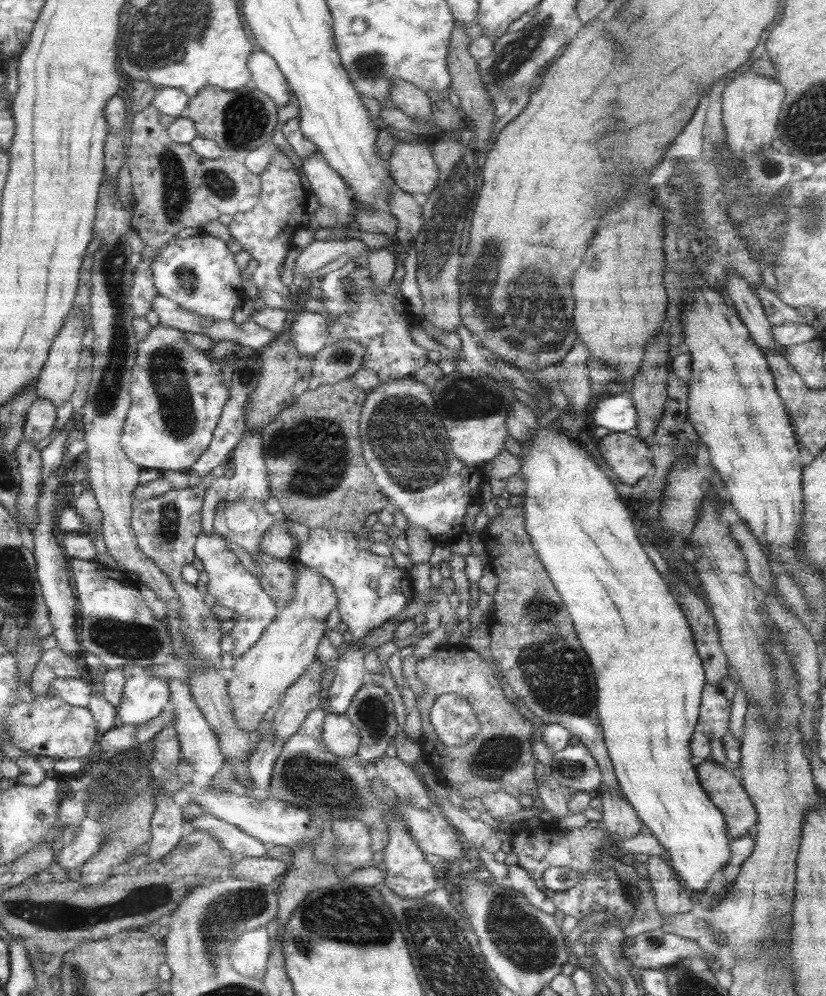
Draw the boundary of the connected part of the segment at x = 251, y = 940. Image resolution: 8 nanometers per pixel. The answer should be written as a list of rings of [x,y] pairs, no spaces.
[[[266,925],[238,935],[230,945],[232,968],[244,977],[262,980],[270,956],[270,936]]]

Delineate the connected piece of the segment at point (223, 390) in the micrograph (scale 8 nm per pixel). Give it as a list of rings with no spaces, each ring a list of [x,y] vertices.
[[[160,323],[150,329],[150,332],[139,342],[139,346],[137,347],[137,358],[131,372],[131,385],[129,390],[131,394],[131,406],[125,419],[122,435],[120,436],[120,446],[122,446],[122,450],[124,450],[126,456],[128,456],[128,460],[137,464],[142,470],[161,472],[172,470],[172,472],[184,472],[192,468],[192,465],[196,463],[198,457],[210,446],[214,429],[219,422],[226,401],[228,401],[229,389],[224,383],[221,369],[222,365],[223,363],[211,358],[209,351],[197,350],[194,346],[188,344],[185,334],[183,334],[180,329],[172,328],[170,325],[161,325]]]

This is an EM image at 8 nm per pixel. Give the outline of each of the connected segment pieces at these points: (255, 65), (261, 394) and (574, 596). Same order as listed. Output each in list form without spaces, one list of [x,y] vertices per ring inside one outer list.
[[[257,48],[252,50],[248,58],[248,70],[256,88],[269,96],[280,108],[290,102],[291,88],[280,73],[276,61],[269,54]]]
[[[291,332],[280,333],[256,355],[260,365],[260,378],[248,398],[245,409],[246,431],[261,431],[284,409],[290,407],[300,394],[308,390],[312,372],[312,357],[301,356],[295,348]]]
[[[536,395],[532,396],[536,405],[545,413],[538,419],[539,426],[534,430],[534,436],[530,436],[528,444],[521,446],[522,456],[520,456],[520,472],[524,475],[524,504],[522,505],[522,517],[524,517],[524,527],[526,533],[530,535],[530,541],[538,554],[540,561],[544,565],[550,581],[554,585],[566,610],[570,612],[570,618],[574,622],[578,640],[584,648],[584,652],[588,654],[590,662],[592,662],[593,674],[595,675],[595,684],[597,686],[597,704],[596,712],[600,726],[603,730],[605,748],[609,754],[616,781],[619,783],[619,790],[623,798],[634,807],[636,815],[640,818],[641,824],[647,829],[647,832],[656,838],[660,846],[666,850],[665,858],[668,860],[672,870],[676,872],[683,886],[692,891],[706,891],[710,887],[710,880],[716,872],[722,872],[722,868],[728,862],[730,856],[731,838],[727,834],[727,825],[725,822],[724,813],[712,803],[708,794],[701,786],[698,779],[697,766],[692,761],[691,753],[691,736],[695,726],[698,724],[699,708],[701,705],[701,694],[706,686],[705,670],[702,664],[702,659],[699,657],[696,644],[694,644],[694,636],[690,628],[689,622],[682,610],[678,598],[672,596],[670,586],[664,581],[660,572],[654,566],[654,563],[647,556],[644,548],[636,535],[634,528],[634,520],[632,520],[632,508],[626,508],[628,502],[623,502],[618,495],[616,487],[612,484],[612,480],[604,470],[600,470],[600,466],[596,457],[592,456],[587,443],[580,440],[570,440],[564,432],[554,430],[553,420],[557,420],[555,409],[552,410],[546,404],[541,403]]]

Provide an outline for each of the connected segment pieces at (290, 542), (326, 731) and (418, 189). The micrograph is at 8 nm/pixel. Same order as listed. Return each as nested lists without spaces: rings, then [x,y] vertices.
[[[276,522],[270,530],[264,532],[259,542],[260,550],[276,559],[292,560],[297,548],[297,541],[288,530],[286,522]]]
[[[328,712],[322,725],[322,742],[334,756],[355,756],[360,746],[359,728],[346,714],[336,715]]]
[[[399,142],[392,156],[386,161],[386,169],[398,189],[413,195],[415,198],[425,198],[438,184],[439,170],[433,159],[431,148],[422,144]]]

